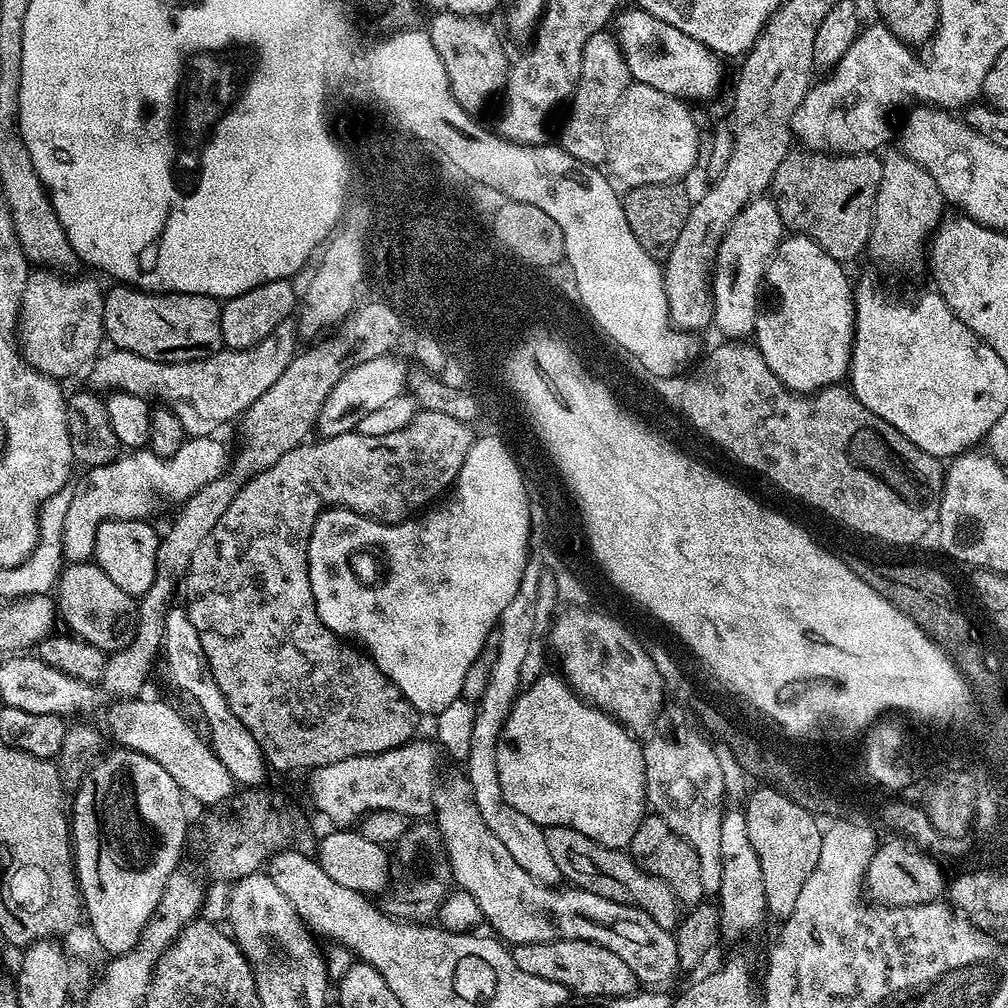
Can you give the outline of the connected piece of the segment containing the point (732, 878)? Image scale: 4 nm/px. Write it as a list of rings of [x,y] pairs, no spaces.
[[[729,807],[722,818],[722,886],[718,893],[718,907],[720,931],[725,937],[748,936],[768,916],[762,866],[750,843],[744,813],[739,807],[736,808]]]

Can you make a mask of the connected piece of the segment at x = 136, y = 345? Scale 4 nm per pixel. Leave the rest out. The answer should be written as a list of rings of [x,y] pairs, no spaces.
[[[117,283],[104,292],[104,335],[113,349],[121,348],[163,364],[190,362],[212,356],[224,348],[221,301],[203,294],[142,292]]]

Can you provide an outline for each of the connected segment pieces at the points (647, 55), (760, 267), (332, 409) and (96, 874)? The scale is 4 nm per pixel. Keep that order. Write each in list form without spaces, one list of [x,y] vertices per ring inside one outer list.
[[[635,6],[626,8],[615,17],[614,35],[616,43],[620,45],[622,54],[626,58],[628,69],[635,83],[654,86],[654,90],[662,90],[662,94],[677,96],[685,102],[708,100],[719,90],[720,79],[724,76],[724,68],[720,65],[723,64],[721,57],[717,56],[702,42],[690,38],[690,34],[682,34],[682,30],[674,30],[674,26],[654,18],[650,13],[643,12]]]
[[[771,198],[750,201],[726,230],[716,251],[716,263],[710,277],[712,318],[714,328],[724,335],[721,337],[748,338],[755,333],[760,284],[762,288],[768,275],[768,264],[785,236],[786,229],[776,209],[776,201]]]
[[[396,354],[370,358],[370,362],[362,362],[353,366],[349,372],[342,374],[338,386],[330,392],[330,398],[322,402],[322,410],[316,419],[315,431],[321,437],[337,436],[353,431],[356,423],[373,410],[386,406],[393,398],[405,395],[406,385],[410,380],[410,372],[404,369],[402,361]]]
[[[117,747],[115,751],[110,753],[109,756],[107,754],[101,755],[89,767],[84,779],[75,789],[75,792],[77,791],[76,802],[73,805],[71,803],[70,806],[70,831],[74,847],[76,882],[80,885],[82,912],[86,917],[86,924],[88,920],[89,926],[92,927],[93,938],[109,952],[107,955],[112,958],[126,954],[136,948],[136,943],[140,940],[146,922],[150,922],[150,914],[154,914],[154,910],[162,898],[162,890],[166,886],[170,874],[181,867],[180,855],[184,852],[184,839],[188,836],[188,816],[184,813],[186,797],[180,791],[178,782],[174,782],[174,778],[170,778],[170,774],[166,774],[166,770],[162,770],[162,766],[158,766],[158,762],[154,762],[154,758],[146,758],[146,754],[132,752],[129,748],[121,747]]]

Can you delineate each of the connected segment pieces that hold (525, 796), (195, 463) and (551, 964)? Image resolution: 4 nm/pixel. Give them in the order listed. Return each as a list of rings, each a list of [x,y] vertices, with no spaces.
[[[543,674],[512,703],[496,747],[502,794],[514,810],[543,829],[566,826],[607,848],[627,849],[646,815],[642,752],[638,744],[636,748],[637,737],[601,708],[586,703],[563,675],[555,675]]]
[[[197,436],[185,439],[176,454],[170,458],[162,458],[149,448],[126,452],[108,464],[89,469],[86,475],[73,489],[70,507],[66,510],[63,523],[62,552],[67,563],[87,563],[93,557],[94,538],[97,537],[98,526],[104,520],[143,520],[150,516],[154,498],[160,494],[164,498],[181,504],[194,495],[202,486],[208,485],[223,474],[230,463],[230,450],[216,436]]]
[[[555,940],[554,942],[534,942],[533,944],[517,944],[511,949],[514,962],[518,962],[518,970],[526,970],[526,974],[535,974],[538,978],[546,978],[550,982],[558,982],[566,986],[569,993],[580,996],[630,996],[637,991],[636,975],[618,954],[606,950],[606,946],[598,946],[594,942],[581,940]]]

